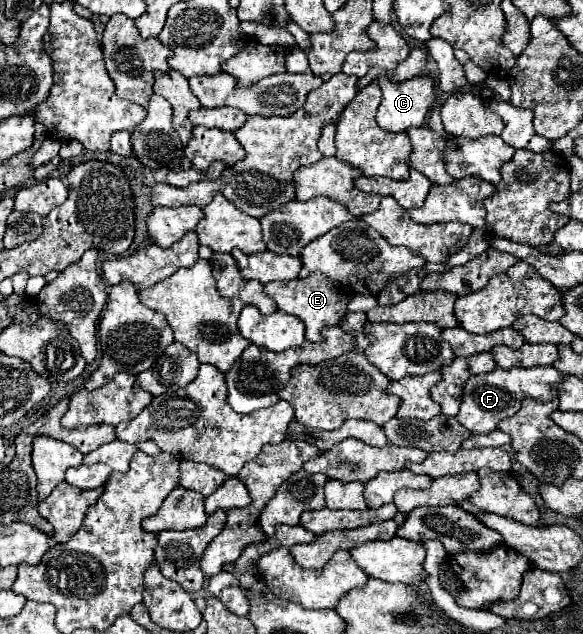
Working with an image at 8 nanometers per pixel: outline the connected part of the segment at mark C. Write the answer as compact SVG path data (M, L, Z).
M385 76L377 78L381 90L383 90L383 102L377 110L377 124L389 132L405 132L407 128L421 126L425 122L425 116L429 114L431 106L435 104L435 86L429 76L417 76L403 82L391 82Z

